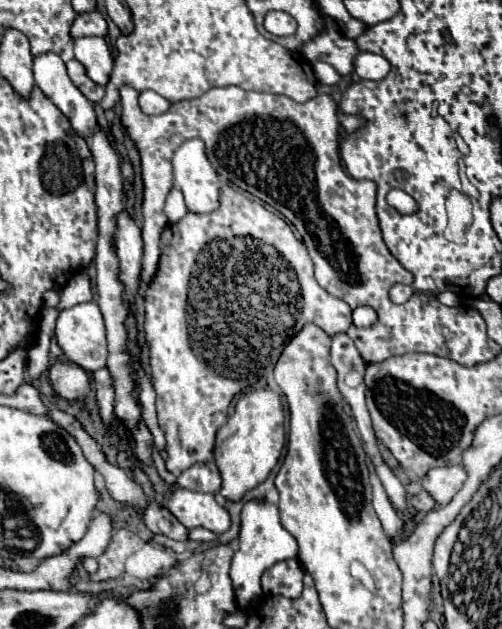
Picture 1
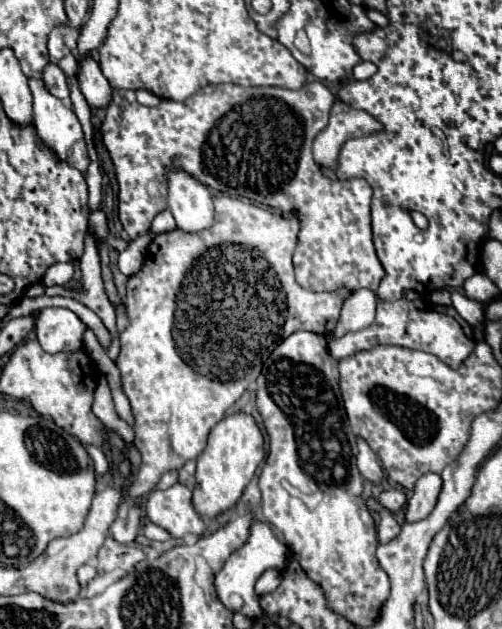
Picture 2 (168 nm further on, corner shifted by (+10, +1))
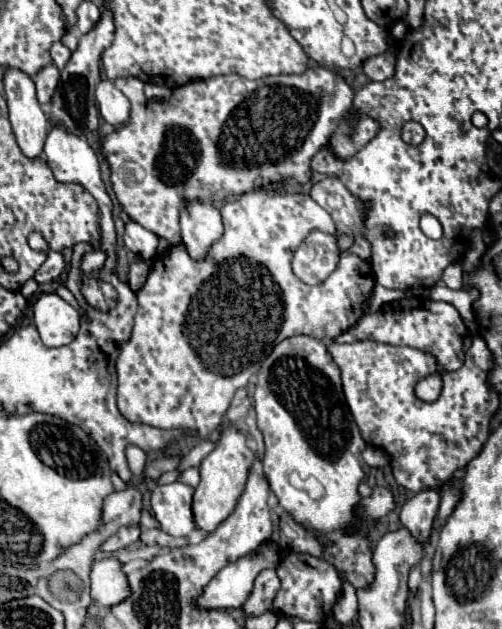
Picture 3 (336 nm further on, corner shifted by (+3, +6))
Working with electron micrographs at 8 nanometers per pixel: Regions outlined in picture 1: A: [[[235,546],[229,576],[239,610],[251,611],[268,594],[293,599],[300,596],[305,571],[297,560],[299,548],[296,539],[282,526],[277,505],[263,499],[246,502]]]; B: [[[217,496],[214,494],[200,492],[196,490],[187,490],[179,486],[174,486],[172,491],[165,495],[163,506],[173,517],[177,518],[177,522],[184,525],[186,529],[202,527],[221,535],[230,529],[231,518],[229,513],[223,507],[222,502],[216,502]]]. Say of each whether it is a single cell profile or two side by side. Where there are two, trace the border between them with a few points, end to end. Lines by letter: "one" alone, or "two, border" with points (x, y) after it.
A: two, border (296, 558), (292, 557), (277, 561), (262, 574), (260, 585), (264, 595)
B: one

